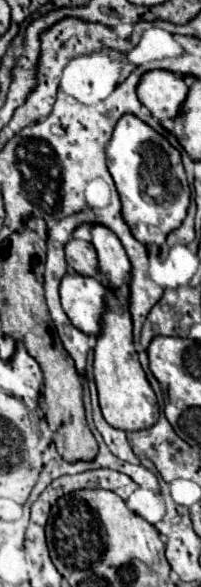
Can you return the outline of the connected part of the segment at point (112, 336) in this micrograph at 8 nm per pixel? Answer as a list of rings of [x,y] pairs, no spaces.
[[[108,293],[106,295],[106,313],[102,317],[102,333],[98,337],[98,345],[94,349],[94,381],[96,381],[96,389],[98,389],[98,401],[100,401],[100,409],[102,409],[102,415],[106,419],[108,425],[116,427],[116,429],[122,429],[122,431],[140,431],[140,429],[146,429],[146,427],[152,427],[156,421],[158,421],[158,401],[156,401],[156,395],[150,387],[150,381],[146,377],[146,373],[142,371],[140,367],[140,361],[138,361],[138,355],[136,355],[136,349],[134,349],[134,343],[132,343],[132,319],[130,319],[130,313],[118,313],[118,305],[124,303],[128,305],[126,301],[120,301],[120,297],[116,293]]]

